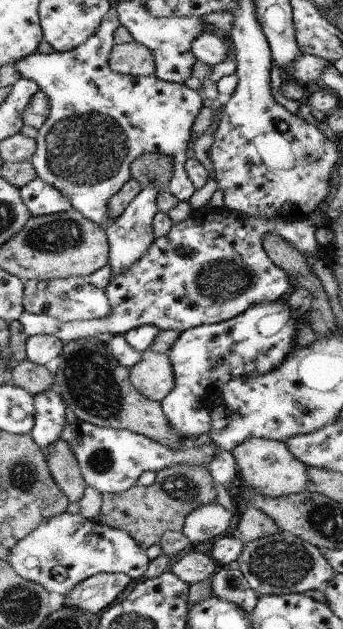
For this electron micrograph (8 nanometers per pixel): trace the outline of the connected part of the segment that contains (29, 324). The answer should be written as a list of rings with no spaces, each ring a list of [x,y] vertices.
[[[202,206],[191,209],[186,219],[171,225],[164,237],[154,238],[146,253],[134,265],[130,265],[126,271],[118,273],[116,277],[111,277],[108,285],[103,287],[110,305],[110,313],[106,317],[90,319],[86,322],[74,320],[61,322],[44,314],[22,312],[17,320],[27,336],[48,334],[57,337],[63,344],[75,339],[88,339],[88,337],[123,335],[141,325],[181,332],[202,324],[220,323],[240,315],[253,305],[281,299],[293,284],[292,279],[280,267],[276,267],[262,249],[262,235],[274,233],[280,239],[284,239],[288,245],[292,245],[300,255],[312,255],[316,258],[314,253],[320,246],[314,238],[314,230],[315,227],[312,227],[312,223],[307,218],[283,222],[250,217],[226,209],[214,209],[214,207]]]

